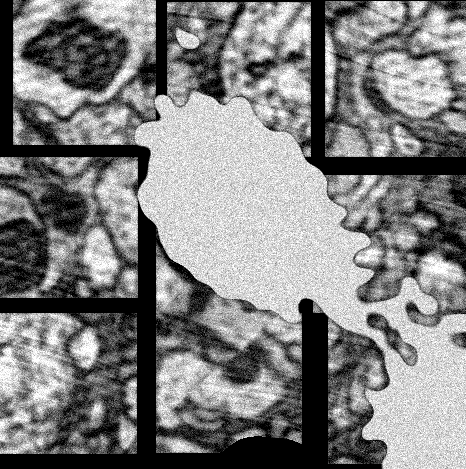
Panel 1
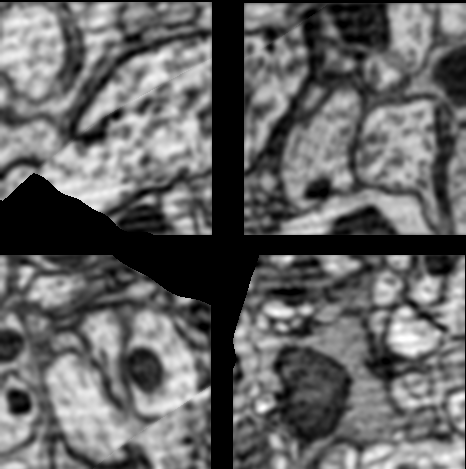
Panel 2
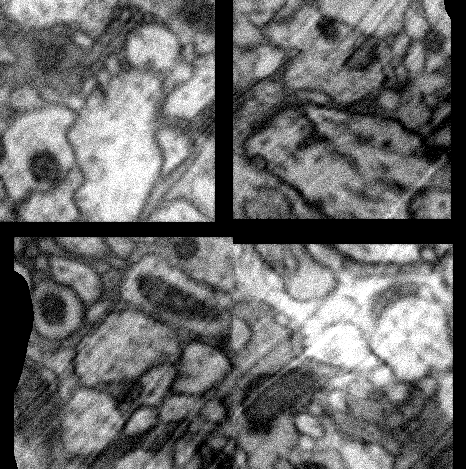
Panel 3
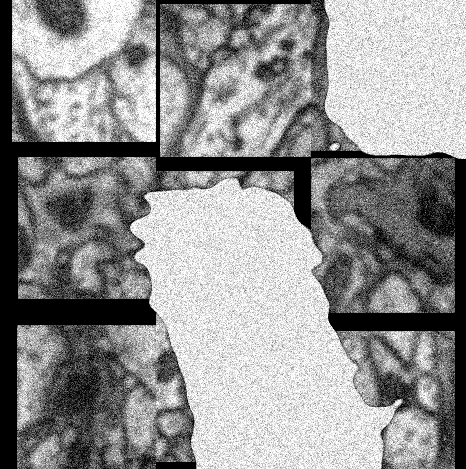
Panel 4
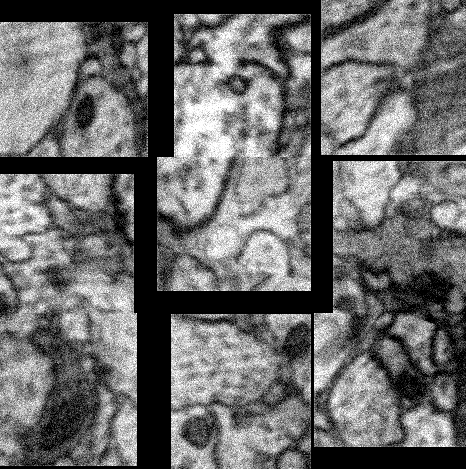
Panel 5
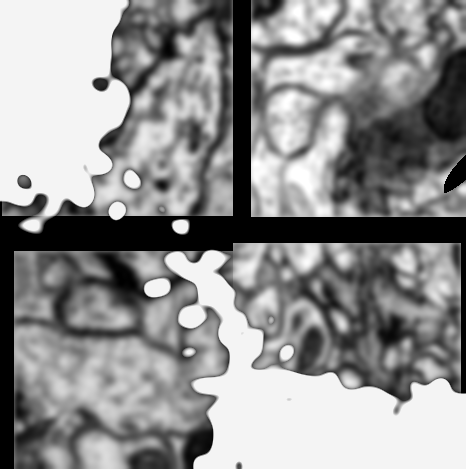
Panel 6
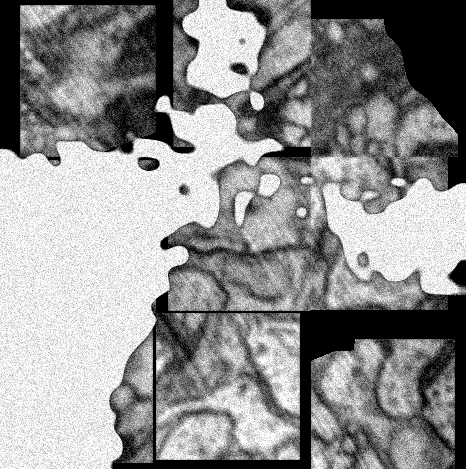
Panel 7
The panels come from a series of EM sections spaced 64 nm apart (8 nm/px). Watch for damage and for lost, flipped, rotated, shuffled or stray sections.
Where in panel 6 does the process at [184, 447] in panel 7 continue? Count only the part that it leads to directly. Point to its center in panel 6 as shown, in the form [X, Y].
[289, 113]

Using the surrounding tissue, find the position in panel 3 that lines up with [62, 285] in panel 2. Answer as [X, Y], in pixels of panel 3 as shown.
[79, 281]

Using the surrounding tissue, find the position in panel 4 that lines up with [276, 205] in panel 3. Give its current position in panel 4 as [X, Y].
[305, 142]

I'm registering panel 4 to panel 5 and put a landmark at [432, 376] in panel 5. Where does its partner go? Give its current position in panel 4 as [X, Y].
[415, 380]

